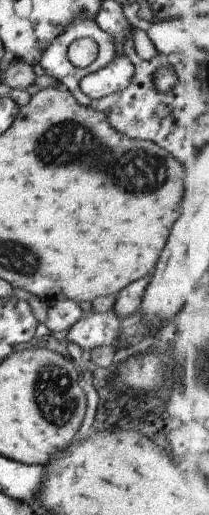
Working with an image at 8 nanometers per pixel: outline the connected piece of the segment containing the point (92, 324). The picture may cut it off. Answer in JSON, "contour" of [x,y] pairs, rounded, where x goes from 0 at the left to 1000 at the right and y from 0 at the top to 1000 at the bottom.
{"contour":[[[445,602],[421,610],[392,608],[378,621],[321,639],[297,668],[311,668],[306,660],[349,664],[388,680],[426,682],[493,670],[574,676],[565,660],[574,621],[541,602],[507,608],[455,608]]]}

